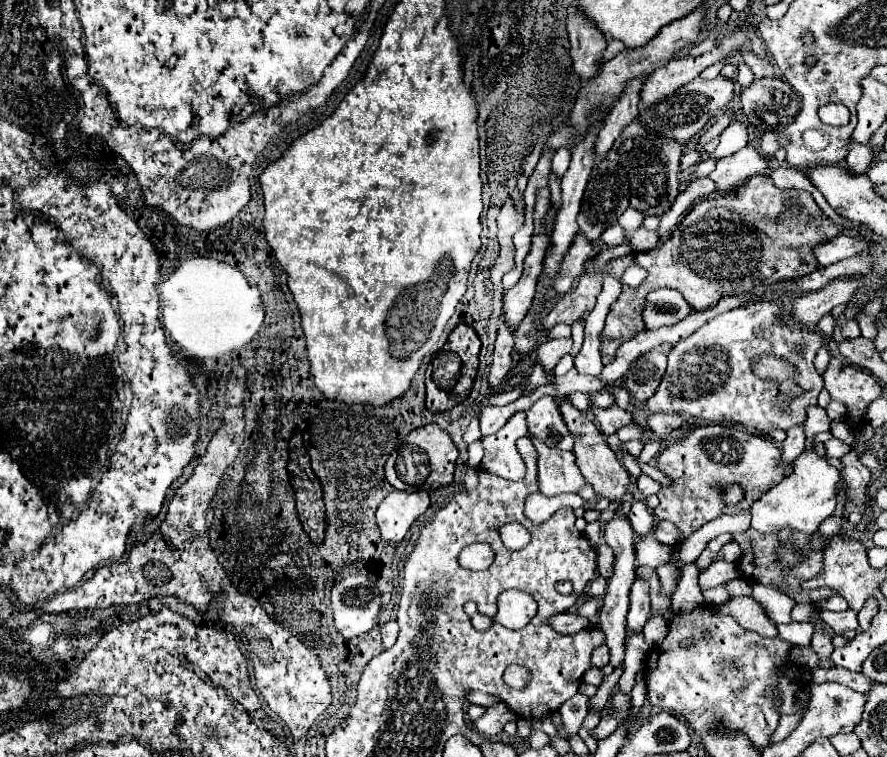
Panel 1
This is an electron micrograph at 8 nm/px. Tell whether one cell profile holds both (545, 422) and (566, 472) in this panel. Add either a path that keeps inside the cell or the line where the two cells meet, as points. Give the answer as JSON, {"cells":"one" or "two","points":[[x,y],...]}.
{"cells":"two","points":[[532,437],[538,438],[551,448],[557,448],[560,451],[573,451]]}

